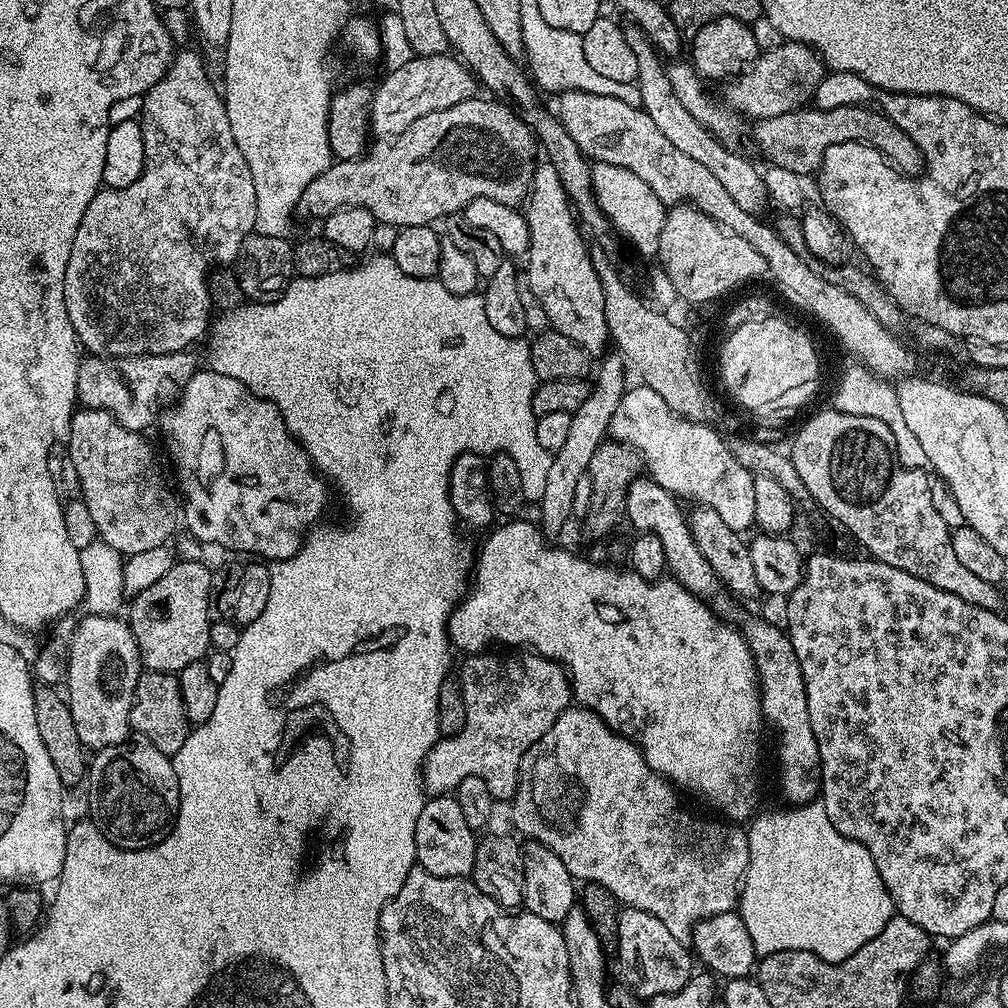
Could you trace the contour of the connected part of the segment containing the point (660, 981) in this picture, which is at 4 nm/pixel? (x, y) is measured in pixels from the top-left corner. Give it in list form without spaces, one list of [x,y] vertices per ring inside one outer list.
[[[624,908],[621,911],[618,918],[618,959],[624,971],[623,983],[641,998],[682,990],[694,975],[694,956],[685,941],[674,938],[674,934],[670,934],[654,914],[646,914],[646,910]]]

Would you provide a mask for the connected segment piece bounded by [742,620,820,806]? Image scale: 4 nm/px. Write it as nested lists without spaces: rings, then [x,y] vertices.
[[[752,620],[743,625],[742,631],[756,660],[760,709],[780,743],[780,788],[789,805],[811,804],[820,796],[820,755],[814,726],[810,726],[810,706],[806,706],[806,686],[802,666],[798,666],[798,654],[794,654],[794,646],[781,625],[779,628],[764,620]]]

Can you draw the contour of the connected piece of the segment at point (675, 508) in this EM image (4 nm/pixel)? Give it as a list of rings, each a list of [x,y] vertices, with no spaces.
[[[637,478],[633,480],[626,494],[626,520],[633,524],[640,534],[647,534],[658,538],[662,542],[662,550],[666,550],[667,571],[671,579],[677,580],[686,590],[690,590],[701,600],[711,601],[716,591],[721,591],[720,579],[710,568],[710,562],[702,556],[702,550],[694,542],[688,529],[685,509],[680,509],[681,501],[667,492],[658,482],[650,478]]]

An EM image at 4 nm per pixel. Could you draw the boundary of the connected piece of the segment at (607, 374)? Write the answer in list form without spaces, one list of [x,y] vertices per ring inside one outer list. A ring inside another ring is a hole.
[[[620,354],[614,356],[605,355],[604,361],[595,369],[596,384],[589,391],[586,402],[578,406],[578,410],[572,413],[570,422],[570,431],[566,437],[566,443],[562,450],[558,450],[553,455],[552,460],[543,469],[544,472],[544,489],[540,492],[540,520],[545,533],[560,532],[564,528],[564,523],[568,519],[573,519],[572,503],[574,502],[574,490],[577,489],[577,483],[583,475],[588,475],[590,458],[605,443],[608,436],[608,426],[610,418],[614,416],[614,410],[618,410],[618,402],[622,402],[626,391],[624,384],[624,366],[626,360]]]

